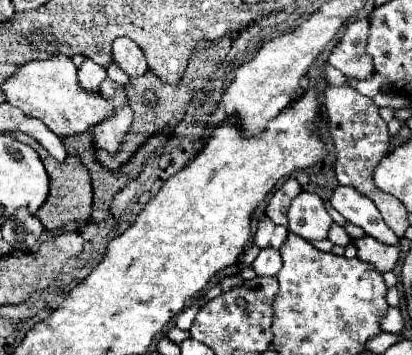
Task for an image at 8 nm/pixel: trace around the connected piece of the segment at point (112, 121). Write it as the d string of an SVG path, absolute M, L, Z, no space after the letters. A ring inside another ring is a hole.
M128 106L116 110L112 118L108 118L102 124L92 128L96 146L108 150L110 154L116 154L118 148L120 148L122 136L128 132L130 124L132 124L132 110Z

